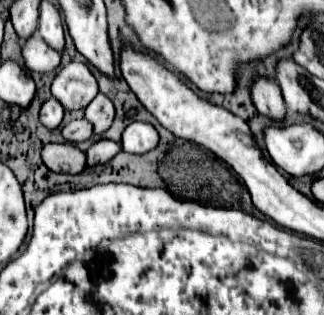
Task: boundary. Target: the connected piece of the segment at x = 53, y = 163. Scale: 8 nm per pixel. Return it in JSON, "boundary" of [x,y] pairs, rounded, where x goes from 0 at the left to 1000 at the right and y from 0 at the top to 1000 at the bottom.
{"boundary":[[[148,454],[130,473],[136,524],[167,549],[241,556],[265,530],[265,492],[216,454]]]}

